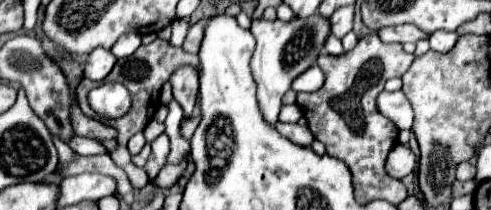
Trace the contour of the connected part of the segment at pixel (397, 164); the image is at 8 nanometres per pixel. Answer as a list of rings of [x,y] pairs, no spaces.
[[[395,145],[387,157],[387,173],[395,179],[403,179],[405,175],[409,175],[417,165],[417,157],[413,155],[413,151],[405,145]]]

